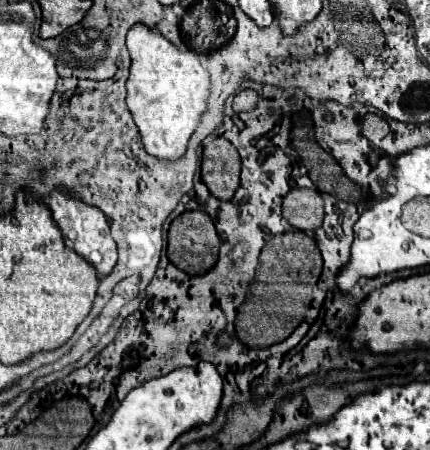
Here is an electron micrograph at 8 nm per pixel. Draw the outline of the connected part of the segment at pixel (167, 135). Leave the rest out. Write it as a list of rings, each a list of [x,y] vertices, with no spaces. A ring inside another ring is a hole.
[[[137,25],[127,33],[127,49],[131,53],[131,75],[127,81],[127,107],[139,127],[143,147],[161,161],[177,161],[187,151],[187,143],[195,133],[201,115],[207,111],[211,95],[211,79],[201,65],[199,55],[181,51],[161,33],[145,25]]]

